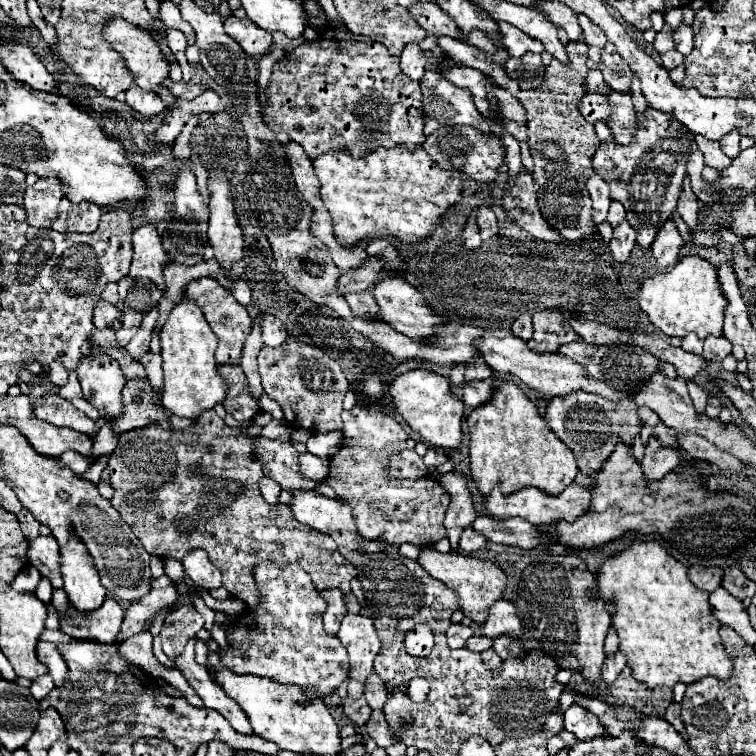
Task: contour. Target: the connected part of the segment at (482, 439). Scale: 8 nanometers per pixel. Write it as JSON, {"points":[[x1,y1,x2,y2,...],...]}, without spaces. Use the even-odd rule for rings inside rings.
{"points":[[504,382,488,404,478,406,466,418,466,426,470,432,470,474,484,498,496,486,500,486,502,494,514,494,534,486,556,496,562,494,578,474,572,450,556,438,540,416,536,404,532,404,512,382]]}

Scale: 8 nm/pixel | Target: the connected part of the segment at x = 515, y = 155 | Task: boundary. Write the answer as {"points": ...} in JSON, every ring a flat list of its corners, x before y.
{"points":[[502,132,502,144,506,148,506,162,508,162,508,176,516,176,522,168,520,162,520,144,516,138,512,138,508,132]]}

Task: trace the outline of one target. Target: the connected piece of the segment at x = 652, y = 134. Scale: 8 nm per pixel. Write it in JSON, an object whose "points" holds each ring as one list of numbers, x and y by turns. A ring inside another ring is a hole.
{"points":[[648,106,648,110,638,114,636,118,638,118,638,130,636,130,632,142,626,146,618,144,618,142,602,142,600,150,596,150,596,154,594,154,592,168,610,186,612,200,618,200,626,208,626,220,636,230,638,244,644,248,650,248,656,238,656,230,660,230,660,226,664,226,664,222,676,210,678,196,682,190,682,180,686,176,686,160,688,160,690,140,682,132,680,122,676,124,670,114,664,114,660,110,652,110]]}

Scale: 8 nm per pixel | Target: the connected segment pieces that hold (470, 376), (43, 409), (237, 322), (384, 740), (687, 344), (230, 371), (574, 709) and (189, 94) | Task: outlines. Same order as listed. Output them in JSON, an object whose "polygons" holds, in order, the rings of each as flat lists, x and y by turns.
{"polygons":[[[474,358,466,364,466,382,472,382,472,380,486,380,492,376,492,370,490,366,484,362,484,358]],[[47,394,38,400,36,406,36,416,40,420,46,420,56,426,68,426,74,430,80,430,94,438,98,434,96,424,80,410,76,410,68,400,60,398,58,394]],[[200,278,200,280,190,282,184,288,184,298,194,300,200,306,200,310,204,312,212,332,216,334,216,338,218,338,216,362,218,364,238,364,240,356,242,356,244,340,252,328,252,318,248,316,248,310,242,304,238,304,236,298,226,288,222,288,214,278]],[[374,710,372,712,372,716,370,716,370,720,366,722,366,734,370,736,370,738,374,738,376,740,376,744,380,746,380,748,386,748,386,746,390,746,390,744,394,744,396,742,396,738,390,734,390,730,388,730,388,724,386,724,386,720,384,720,384,714,382,714,382,710]],[[688,334,682,338,682,348,688,350,688,352,694,352,694,354,700,354,702,350,702,340,698,340,696,334]],[[218,366,220,376,228,380,228,396,224,400,226,412,238,420,246,422,252,420,260,412,260,404,252,398,248,386,246,386,246,376,240,366]],[[572,704,564,712,564,728,568,732,572,732,578,740,590,740,596,736,606,736,606,730,598,722,598,718,578,704]],[[170,82,168,88,172,90,172,96,182,98,182,100,192,100,192,98,196,98,198,94,204,92,204,88,198,86,198,84,194,84,194,82,188,82,188,84,184,84,184,82,176,82,176,84,172,84,172,82]]]}

